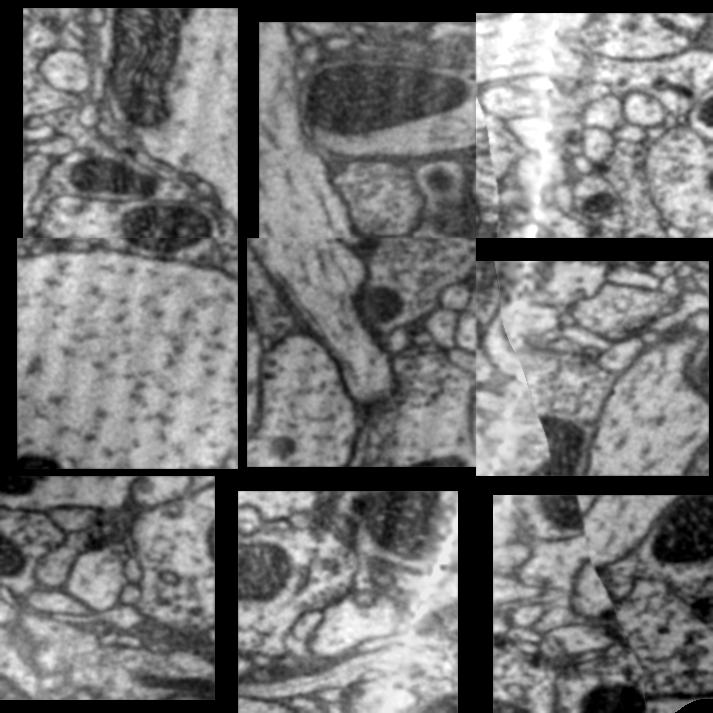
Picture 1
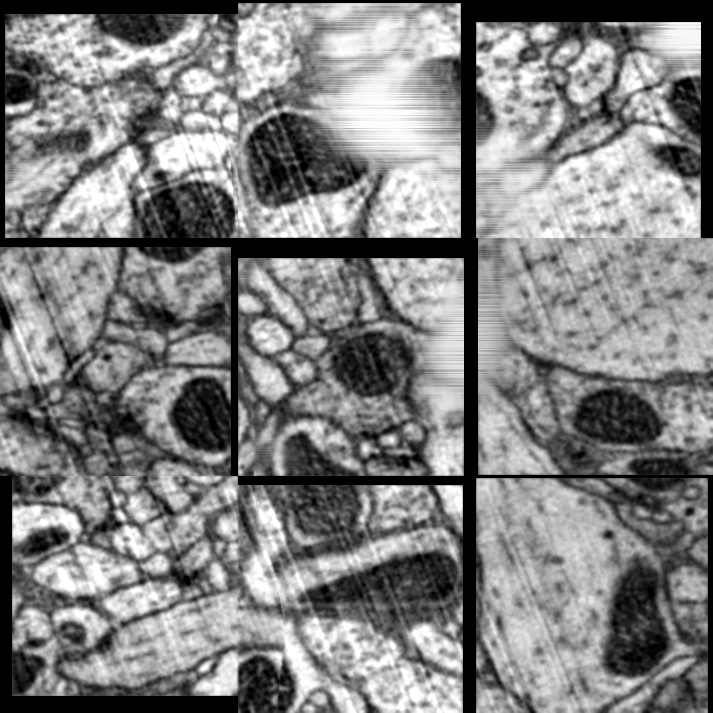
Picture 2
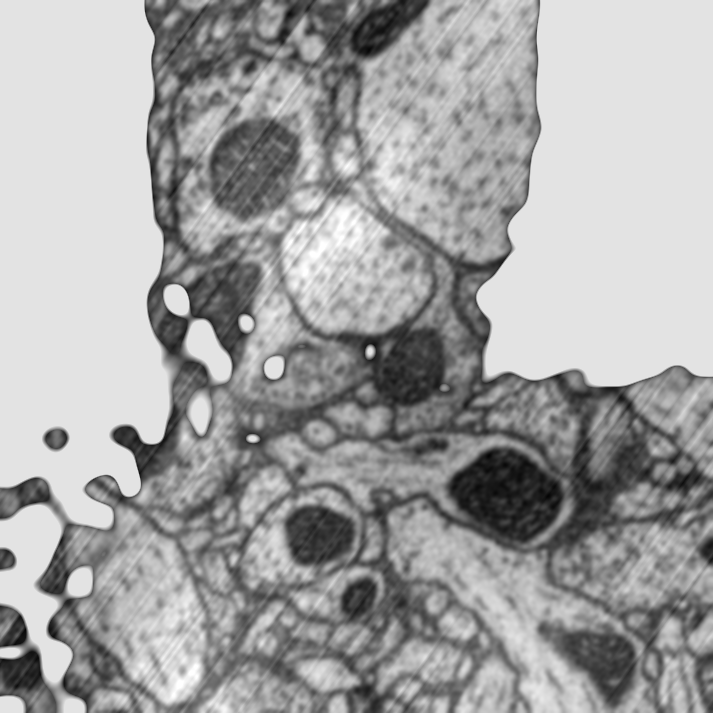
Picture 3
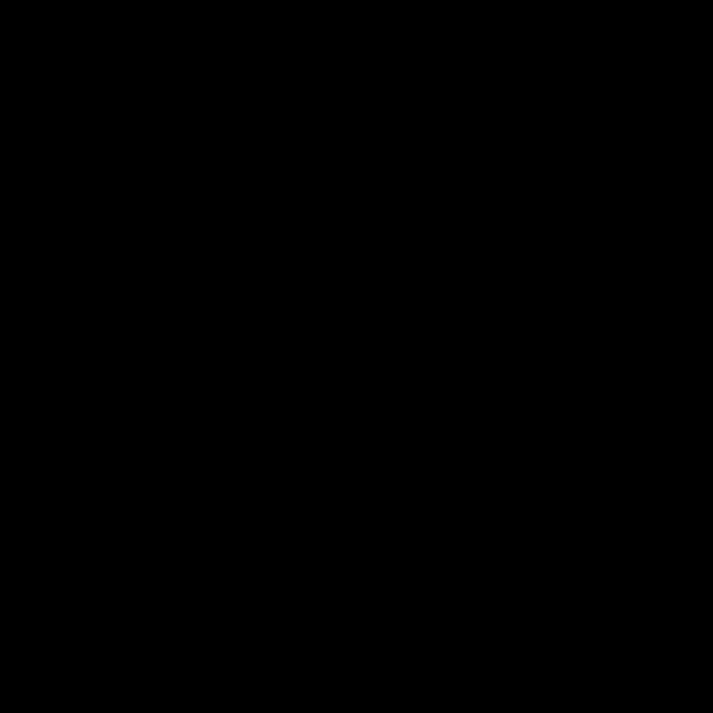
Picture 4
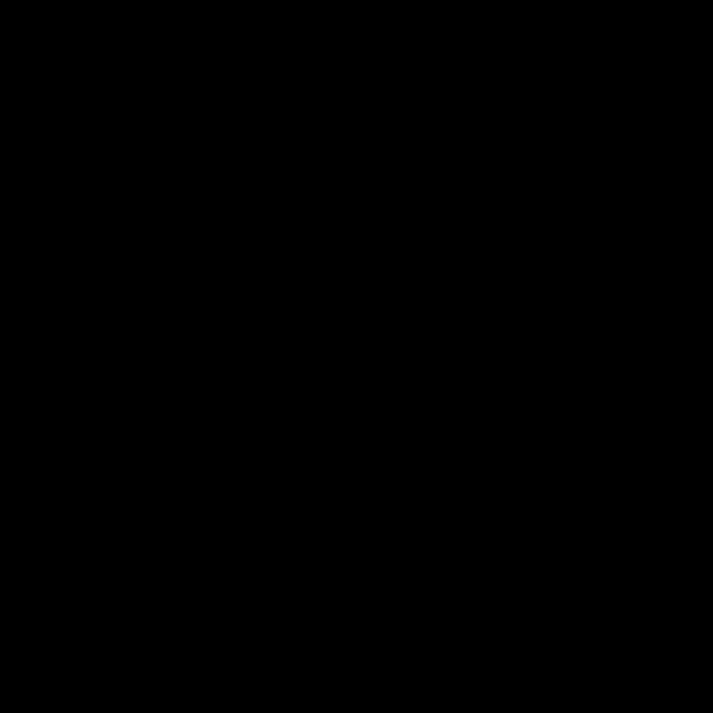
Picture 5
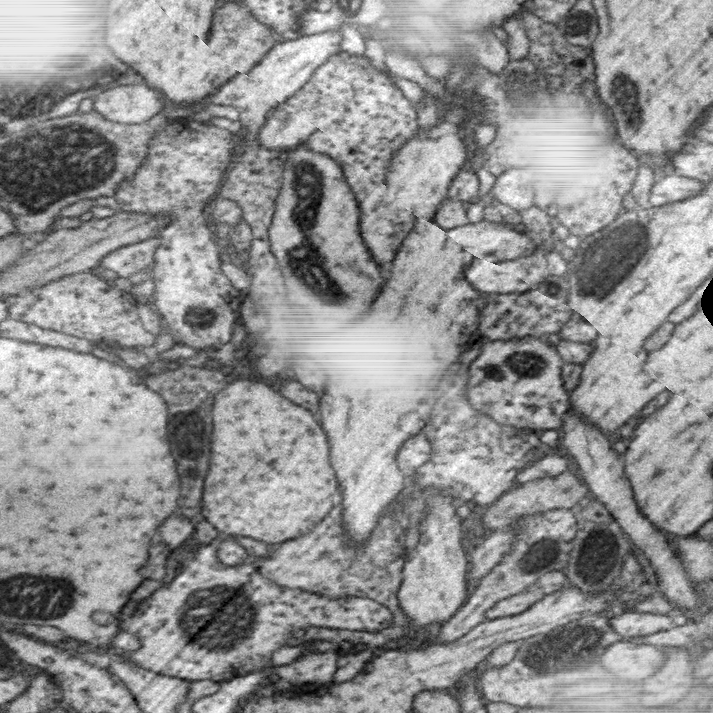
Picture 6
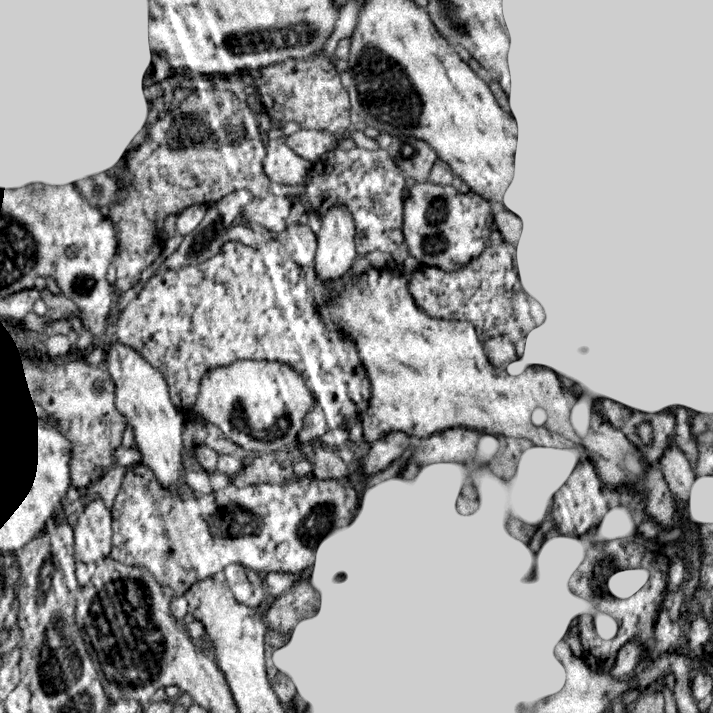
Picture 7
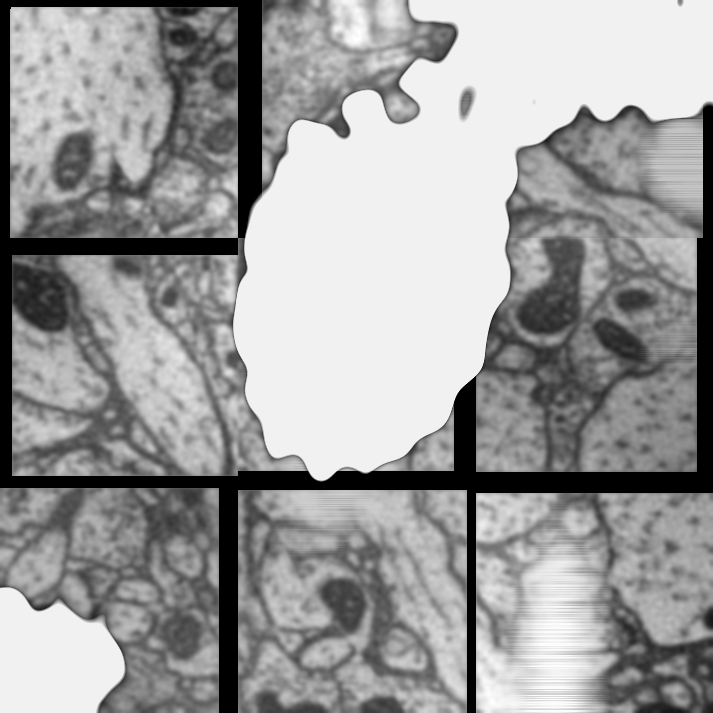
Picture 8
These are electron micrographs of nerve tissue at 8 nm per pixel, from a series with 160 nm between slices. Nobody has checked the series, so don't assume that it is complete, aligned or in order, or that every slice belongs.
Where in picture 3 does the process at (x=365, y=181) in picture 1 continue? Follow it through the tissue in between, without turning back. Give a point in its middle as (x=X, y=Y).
(x=541, y=415)

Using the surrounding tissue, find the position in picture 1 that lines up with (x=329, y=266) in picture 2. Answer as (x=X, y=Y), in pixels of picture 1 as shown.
(x=403, y=403)

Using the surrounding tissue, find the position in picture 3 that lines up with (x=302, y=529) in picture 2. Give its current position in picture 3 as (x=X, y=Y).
(x=504, y=537)

